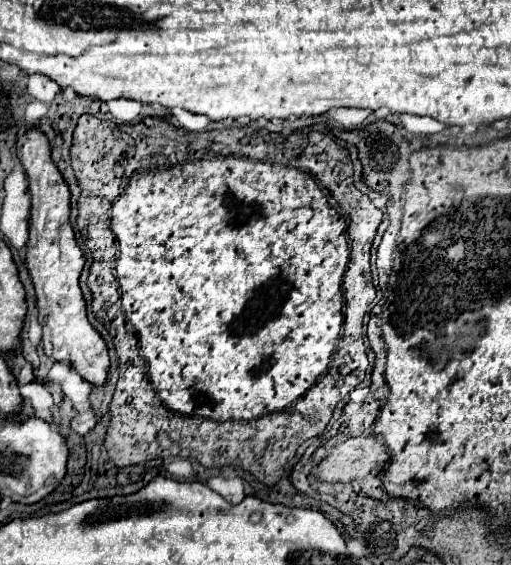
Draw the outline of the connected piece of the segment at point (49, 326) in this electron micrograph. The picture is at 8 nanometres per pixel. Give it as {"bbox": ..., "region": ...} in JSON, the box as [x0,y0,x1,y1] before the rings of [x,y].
{"bbox":[16,127,110,385],"region":[[[30,127],[22,137],[18,137],[16,153],[26,169],[32,191],[32,225],[28,237],[26,267],[36,287],[36,303],[40,309],[38,323],[42,325],[44,333],[42,349],[54,361],[70,361],[88,383],[102,385],[108,377],[110,359],[104,339],[86,319],[86,303],[78,287],[78,277],[86,263],[86,257],[76,243],[70,223],[70,189],[58,165],[54,165],[50,157],[48,137],[38,127]]]}

